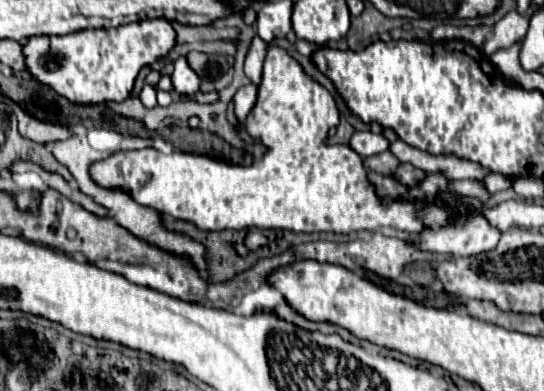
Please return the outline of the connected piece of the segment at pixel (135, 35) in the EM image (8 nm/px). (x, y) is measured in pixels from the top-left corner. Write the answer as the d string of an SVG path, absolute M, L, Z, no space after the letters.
M144 19L114 29L84 29L68 37L30 37L24 55L28 71L58 95L74 103L102 103L126 99L140 69L166 57L174 43L176 33L170 21Z

